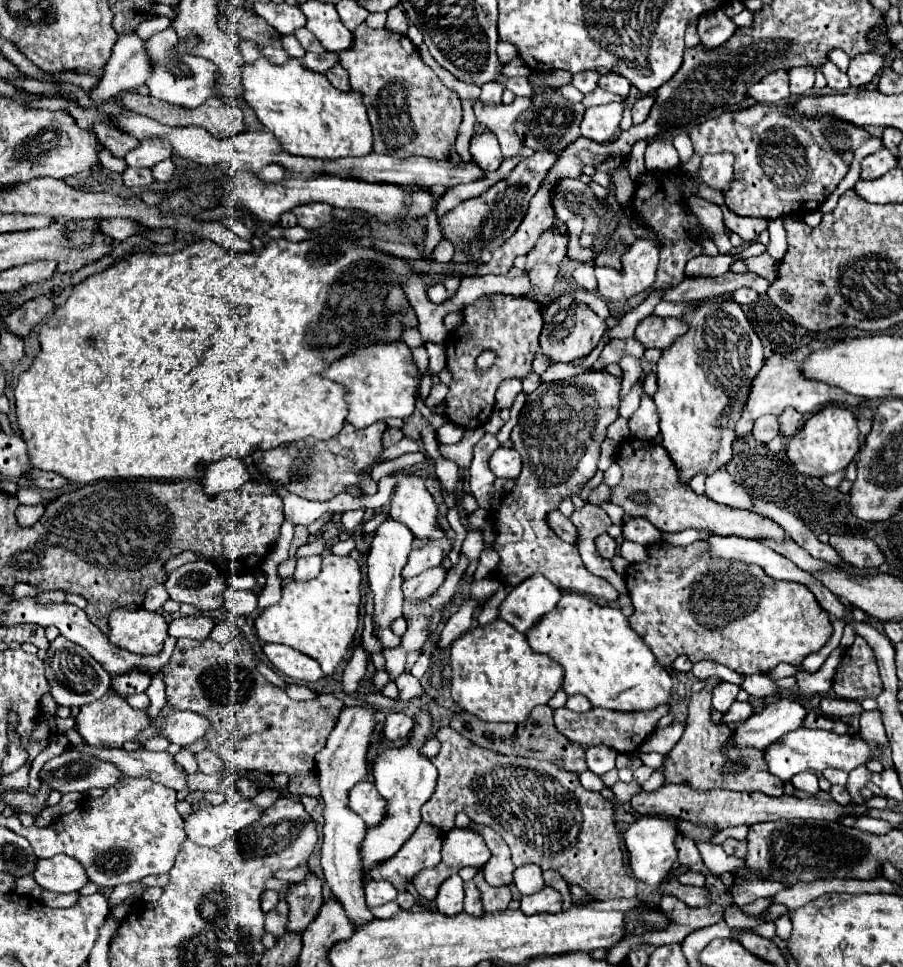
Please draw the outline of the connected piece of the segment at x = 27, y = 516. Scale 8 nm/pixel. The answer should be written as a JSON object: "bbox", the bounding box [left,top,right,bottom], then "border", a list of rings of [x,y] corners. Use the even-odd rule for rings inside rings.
{"bbox":[15,504,45,528],"border":[[[35,504],[35,506],[19,506],[19,508],[17,508],[17,512],[15,512],[19,526],[23,526],[23,528],[33,526],[33,524],[41,518],[43,510],[45,510],[45,506],[43,506],[43,504]]]}

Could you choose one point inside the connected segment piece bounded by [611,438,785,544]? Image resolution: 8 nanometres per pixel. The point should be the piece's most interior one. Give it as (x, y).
(673, 507)

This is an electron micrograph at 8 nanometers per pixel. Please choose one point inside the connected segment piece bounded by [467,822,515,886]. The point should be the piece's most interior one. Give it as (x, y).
(499, 870)

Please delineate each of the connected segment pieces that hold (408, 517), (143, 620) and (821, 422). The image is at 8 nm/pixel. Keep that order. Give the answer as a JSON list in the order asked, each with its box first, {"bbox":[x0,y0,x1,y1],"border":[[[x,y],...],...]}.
[{"bbox":[389,472,447,544],"border":[[[395,472],[395,496],[391,500],[389,516],[403,522],[415,538],[425,544],[441,540],[447,536],[447,530],[439,524],[439,508],[435,498],[427,492],[419,476],[407,472]]]},{"bbox":[109,608,167,654],"border":[[[117,608],[109,616],[109,642],[133,654],[159,654],[167,636],[167,622],[159,612]]]},{"bbox":[787,406,859,476],"border":[[[829,406],[821,412],[813,414],[805,426],[789,438],[787,456],[795,464],[795,468],[807,476],[827,476],[839,470],[845,470],[859,450],[859,430],[857,420],[847,408]]]}]

